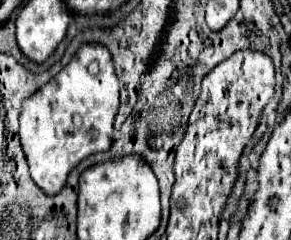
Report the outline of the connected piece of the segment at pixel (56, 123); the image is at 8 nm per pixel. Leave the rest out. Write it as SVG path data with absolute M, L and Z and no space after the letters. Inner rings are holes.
M101 45L79 47L79 51L73 55L73 59L51 81L47 81L35 95L31 95L29 99L23 101L21 127L19 127L21 147L23 147L27 163L29 163L31 179L37 183L37 187L45 195L57 195L65 187L69 173L85 157L99 153L99 151L109 151L109 147L113 145L113 121L115 121L117 109L119 109L119 81L115 75L111 55ZM91 61L99 63L97 75L89 75L89 71L87 71Z

